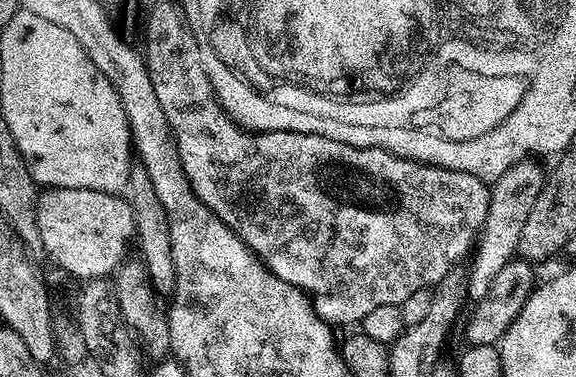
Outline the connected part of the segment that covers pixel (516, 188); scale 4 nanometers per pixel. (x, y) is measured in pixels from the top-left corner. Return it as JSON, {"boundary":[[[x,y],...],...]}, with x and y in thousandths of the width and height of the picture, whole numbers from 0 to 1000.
{"boundary":[[[927,422],[896,432],[882,443],[882,454],[875,454],[875,464],[868,464],[868,475],[861,475],[851,491],[847,570],[840,570],[837,613],[813,692],[809,785],[818,801],[826,804],[840,793],[840,782],[847,782],[847,761],[854,761],[854,748],[861,743],[861,729],[875,708],[875,698],[894,690],[910,592],[917,584],[931,528],[938,528],[938,507],[948,491],[950,462],[941,459],[932,435],[939,438]]]}

